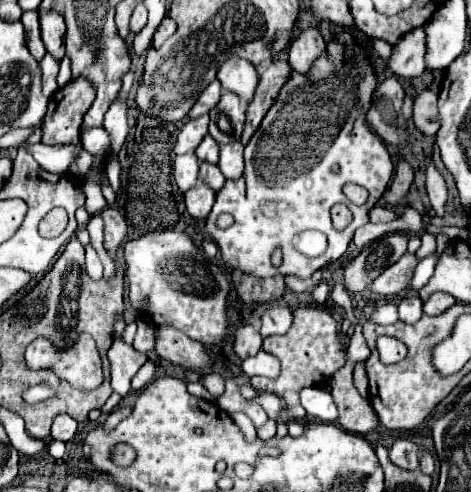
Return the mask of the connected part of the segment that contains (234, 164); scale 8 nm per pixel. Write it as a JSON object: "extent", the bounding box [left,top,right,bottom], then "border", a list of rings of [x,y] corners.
{"extent":[218,143,244,179],"border":[[[230,143],[220,147],[220,161],[218,167],[224,173],[226,179],[240,179],[244,171],[244,145],[242,143]]]}

